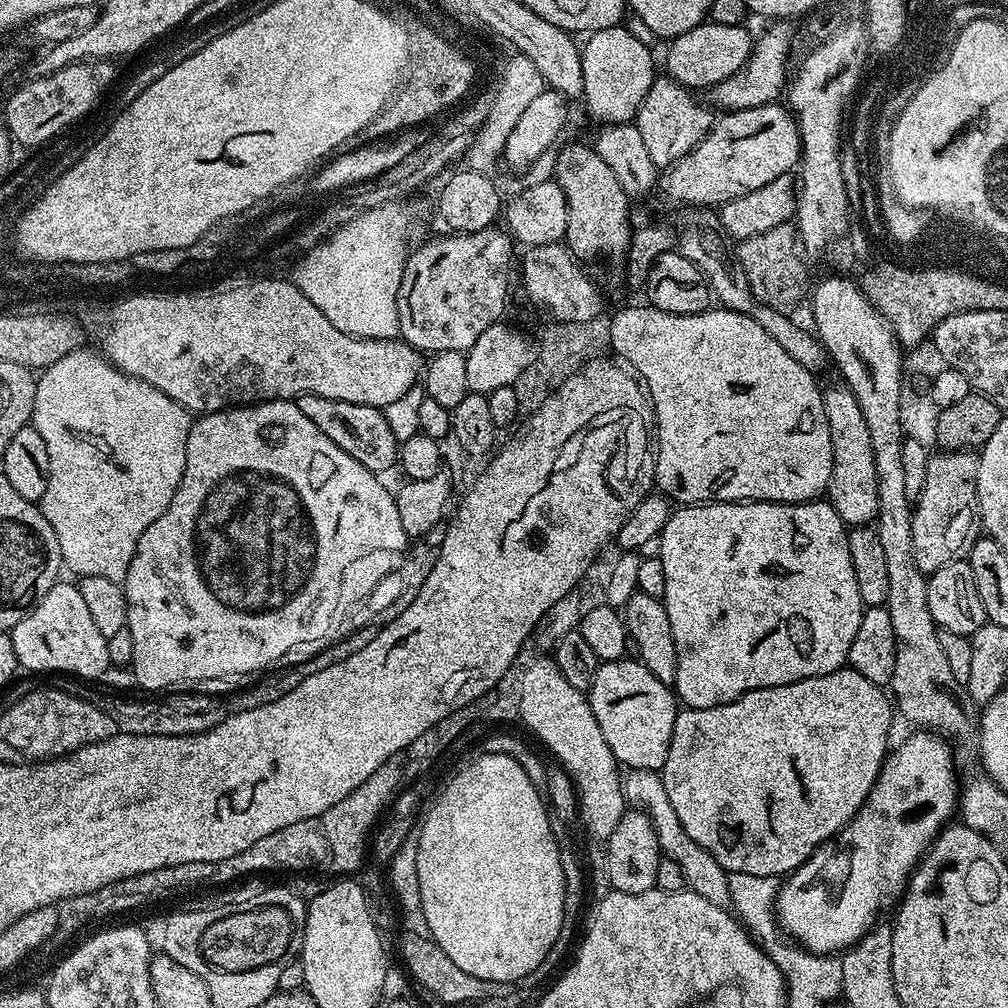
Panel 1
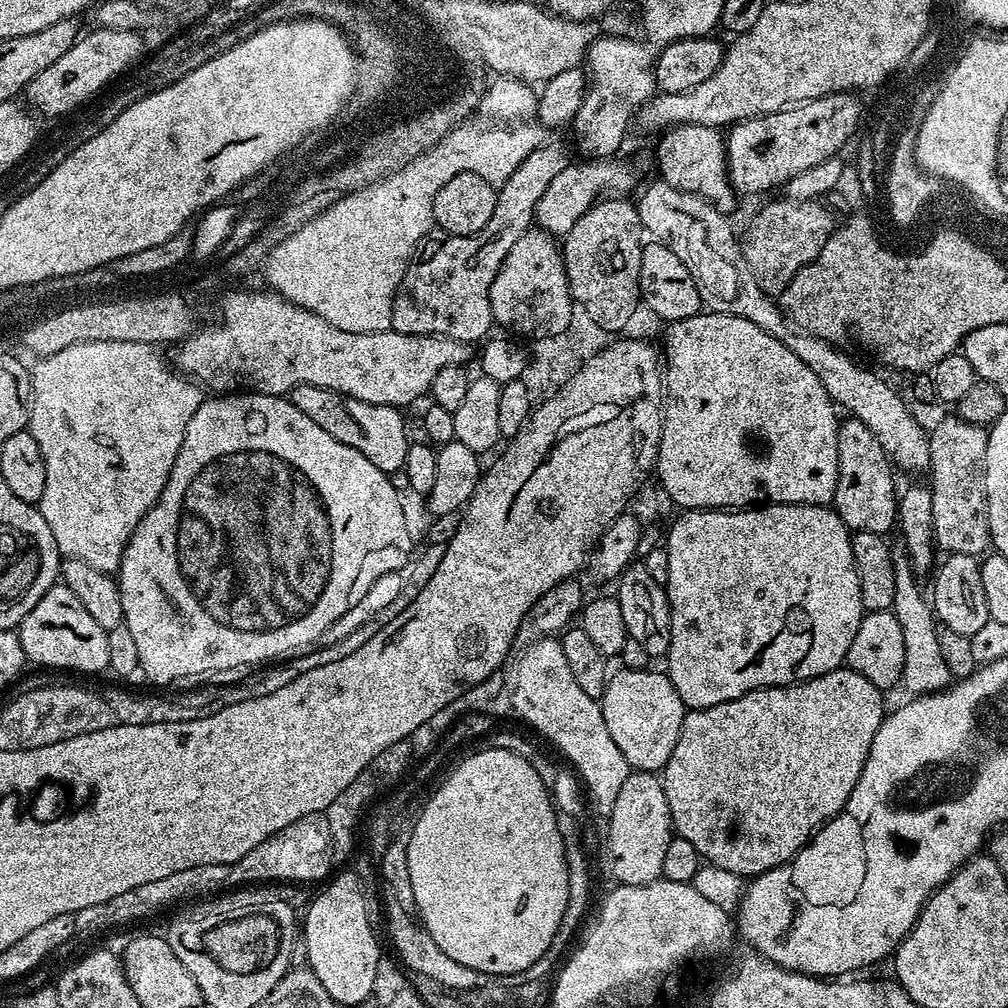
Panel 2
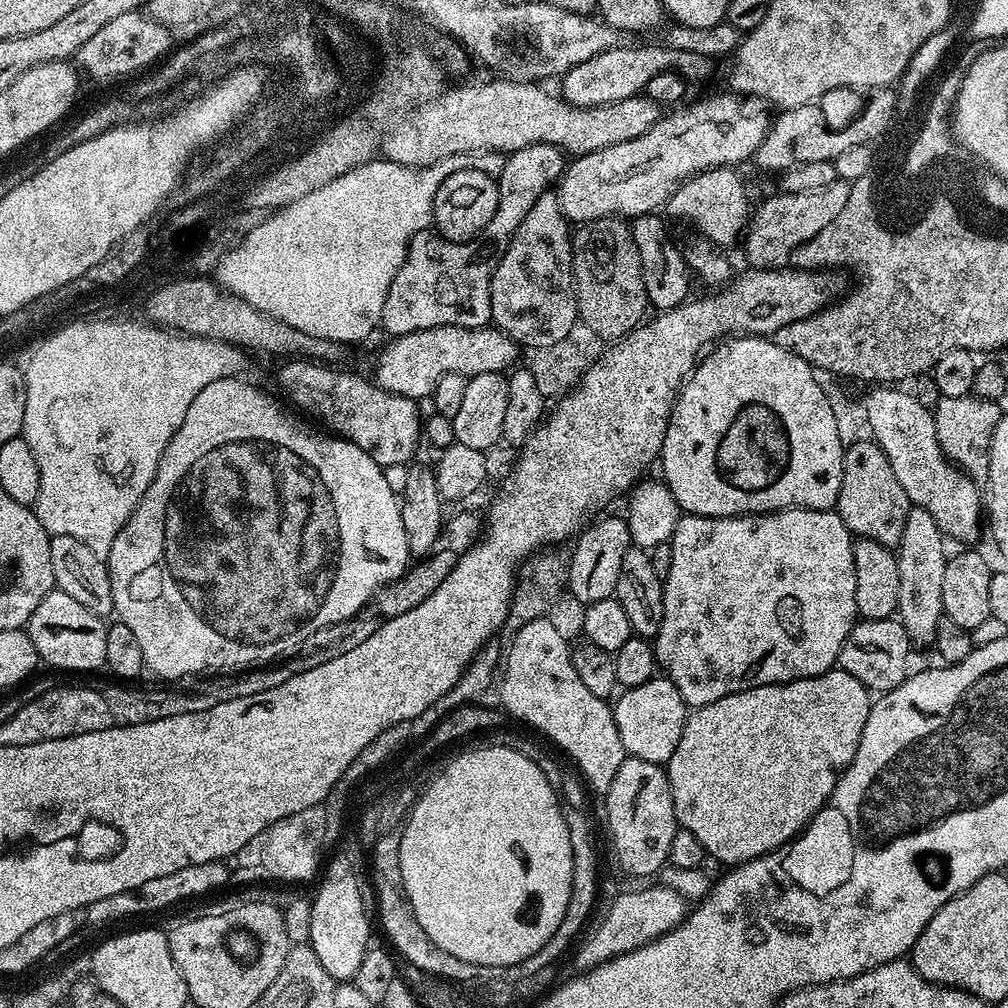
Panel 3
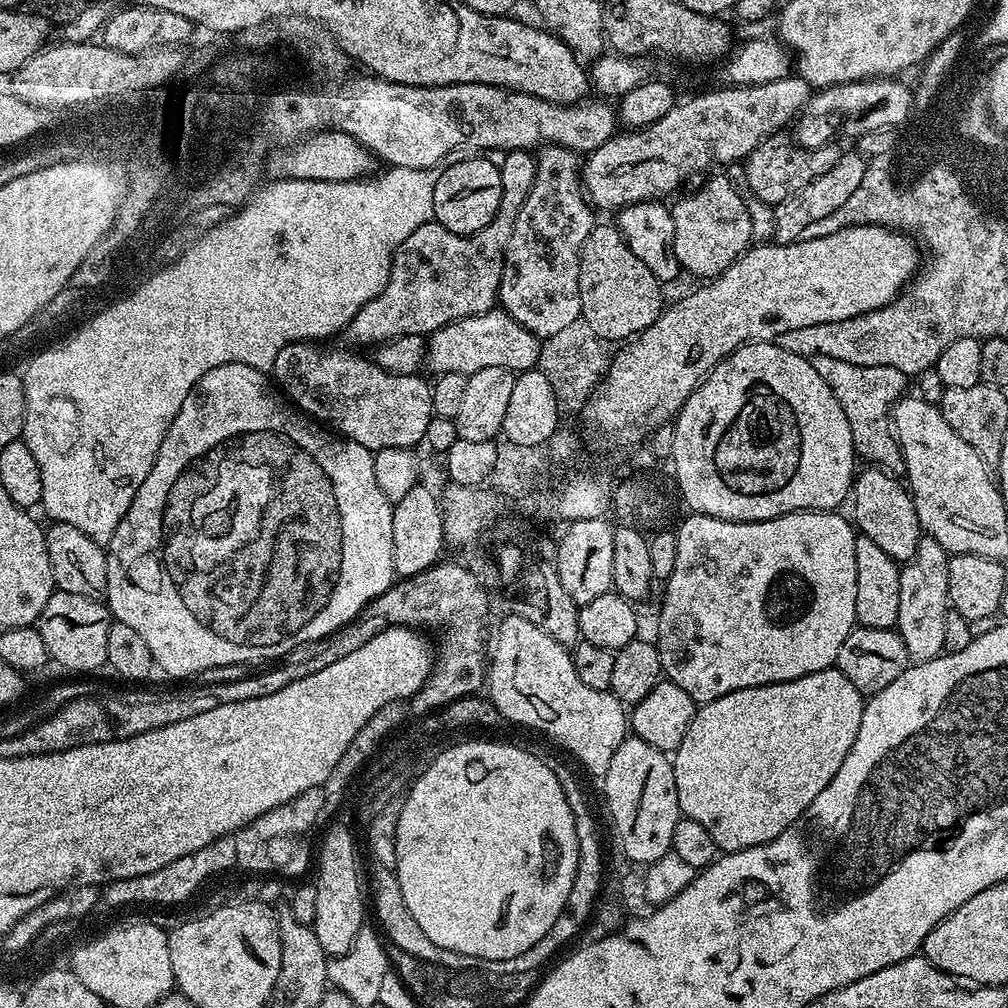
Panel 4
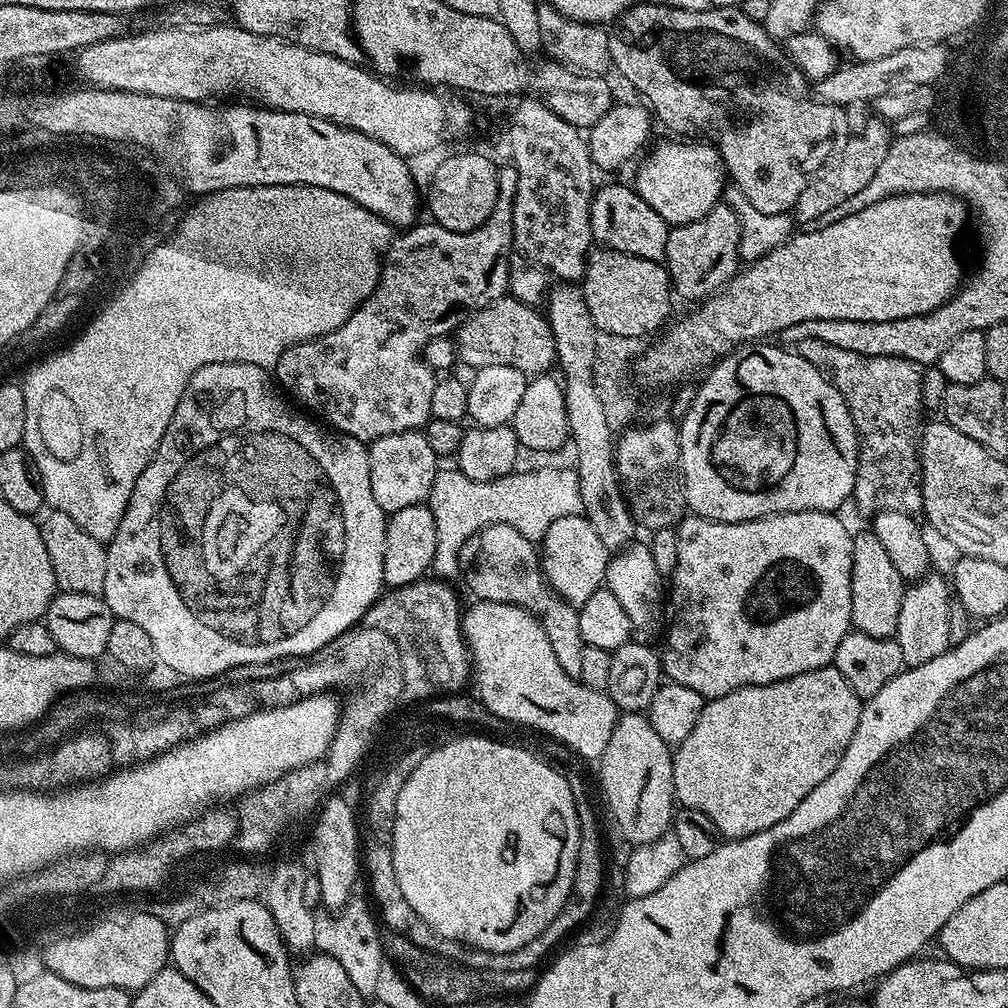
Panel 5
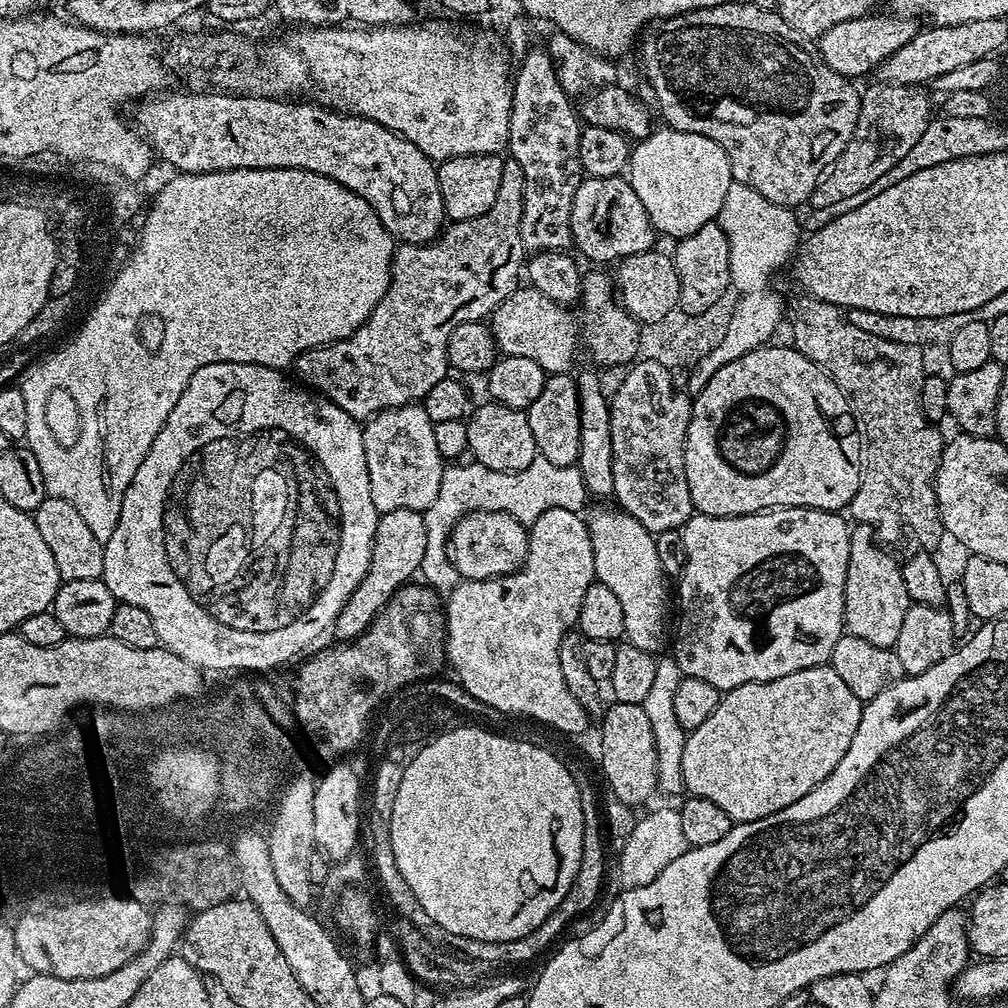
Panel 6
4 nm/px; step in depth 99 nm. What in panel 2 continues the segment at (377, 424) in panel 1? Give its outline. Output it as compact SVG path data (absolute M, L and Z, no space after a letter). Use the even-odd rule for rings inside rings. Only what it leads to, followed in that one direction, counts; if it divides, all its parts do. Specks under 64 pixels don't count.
M298 384L292 389L290 399L306 418L318 422L330 438L338 438L346 446L358 450L358 454L370 458L378 470L389 474L403 469L408 453L409 437L404 437L404 412L392 406L362 402L353 396L343 396L340 392L331 392L318 386Z

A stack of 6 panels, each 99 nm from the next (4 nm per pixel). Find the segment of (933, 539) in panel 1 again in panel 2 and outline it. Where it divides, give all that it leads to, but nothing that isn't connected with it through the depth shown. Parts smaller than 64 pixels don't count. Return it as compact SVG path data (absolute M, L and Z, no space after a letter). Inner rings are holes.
M955 414L945 415L944 420L928 432L930 462L926 469L934 502L934 534L936 547L944 554L966 554L977 558L989 551L992 535L988 521L988 503L984 493L984 463L988 445L988 428L983 424L966 422Z

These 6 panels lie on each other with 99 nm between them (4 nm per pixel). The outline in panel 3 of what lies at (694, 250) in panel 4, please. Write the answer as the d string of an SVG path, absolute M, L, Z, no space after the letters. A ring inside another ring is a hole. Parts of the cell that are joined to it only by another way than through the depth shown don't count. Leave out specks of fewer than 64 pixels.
M735 167L711 168L692 176L679 190L668 199L666 212L672 216L681 216L701 228L703 235L717 246L728 246L745 235L750 220L750 197L746 180L739 176Z

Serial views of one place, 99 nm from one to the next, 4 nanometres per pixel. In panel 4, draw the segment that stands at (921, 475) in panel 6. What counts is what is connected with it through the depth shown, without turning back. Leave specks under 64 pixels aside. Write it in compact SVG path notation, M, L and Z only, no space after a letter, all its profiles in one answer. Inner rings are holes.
M826 354L811 357L811 362L822 382L826 382L834 398L838 398L846 414L846 422L850 422L857 457L886 472L903 473L904 456L900 453L900 442L896 438L891 415L896 401L905 395L904 387L910 384L909 377L902 370L894 370L890 366L854 366L838 358L826 358Z

